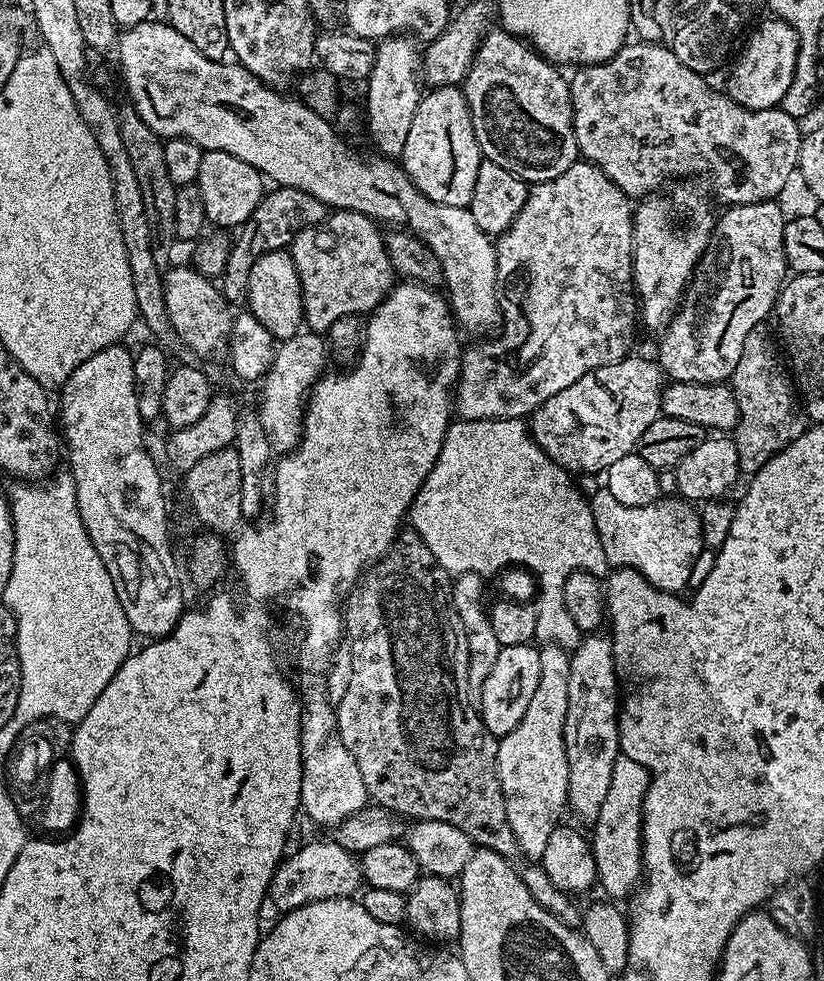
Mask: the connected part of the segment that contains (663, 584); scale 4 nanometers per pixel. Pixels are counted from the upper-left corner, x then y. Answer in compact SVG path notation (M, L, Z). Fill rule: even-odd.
M605 486L591 493L594 526L613 569L633 568L663 592L683 593L692 567L704 548L704 528L691 503L680 498L659 498L650 505L624 506Z

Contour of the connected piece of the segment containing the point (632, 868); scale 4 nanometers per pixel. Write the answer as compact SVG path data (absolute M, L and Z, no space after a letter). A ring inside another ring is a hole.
M619 755L614 762L613 773L610 778L609 792L605 801L599 807L598 818L592 822L593 832L590 832L590 843L594 854L597 885L614 900L629 897L635 891L643 875L643 860L641 858L641 830L643 828L643 810L646 790L649 786L650 775L648 768L642 766L640 760L626 755Z

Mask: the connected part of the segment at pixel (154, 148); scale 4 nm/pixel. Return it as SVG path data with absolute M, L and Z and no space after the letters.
M131 106L121 107L118 112L120 118L120 133L122 142L126 142L126 154L130 158L130 166L138 178L138 186L142 194L142 203L146 205L146 222L150 222L150 246L154 250L154 262L164 270L173 263L172 244L176 240L174 226L174 198L176 184L170 182L170 174L166 174L164 157L164 140L157 132L150 130L146 122Z

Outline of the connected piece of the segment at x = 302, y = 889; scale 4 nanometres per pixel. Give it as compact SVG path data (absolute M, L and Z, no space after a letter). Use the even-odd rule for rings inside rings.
M312 840L297 852L289 851L274 870L268 886L267 899L283 914L298 910L310 902L322 902L330 898L352 898L361 891L360 862L353 853L338 846L335 840Z

